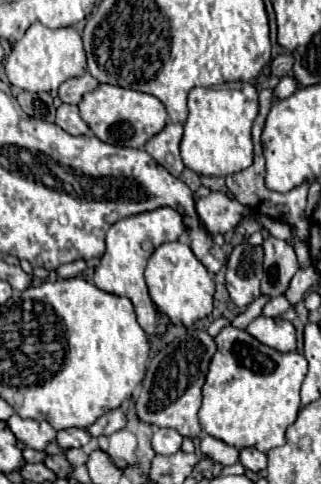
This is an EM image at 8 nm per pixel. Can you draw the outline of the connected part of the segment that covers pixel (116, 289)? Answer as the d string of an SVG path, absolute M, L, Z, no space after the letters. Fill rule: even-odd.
M163 206L159 210L127 216L123 220L115 222L107 232L107 250L101 258L101 264L95 268L95 286L103 292L109 292L109 294L127 296L133 302L135 312L137 312L137 320L147 334L153 334L153 332L161 334L167 328L167 320L159 316L157 308L153 306L153 302L149 298L149 292L147 292L147 284L143 278L147 260L155 252L155 248L159 248L163 242L177 240L185 230L187 228L183 224L183 216L177 210ZM157 320L161 320L161 326L153 326Z

